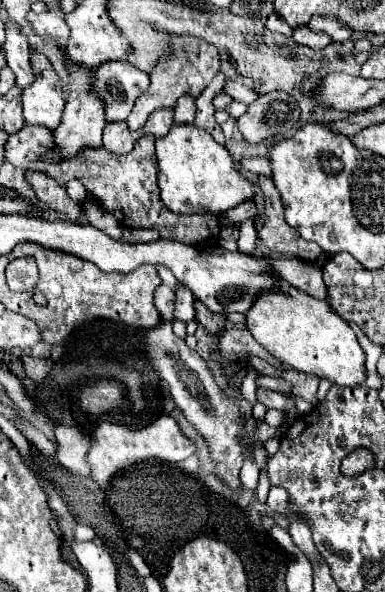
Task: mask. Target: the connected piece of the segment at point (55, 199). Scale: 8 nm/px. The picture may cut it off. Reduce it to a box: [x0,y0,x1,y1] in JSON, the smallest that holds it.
[27,171,83,221]

